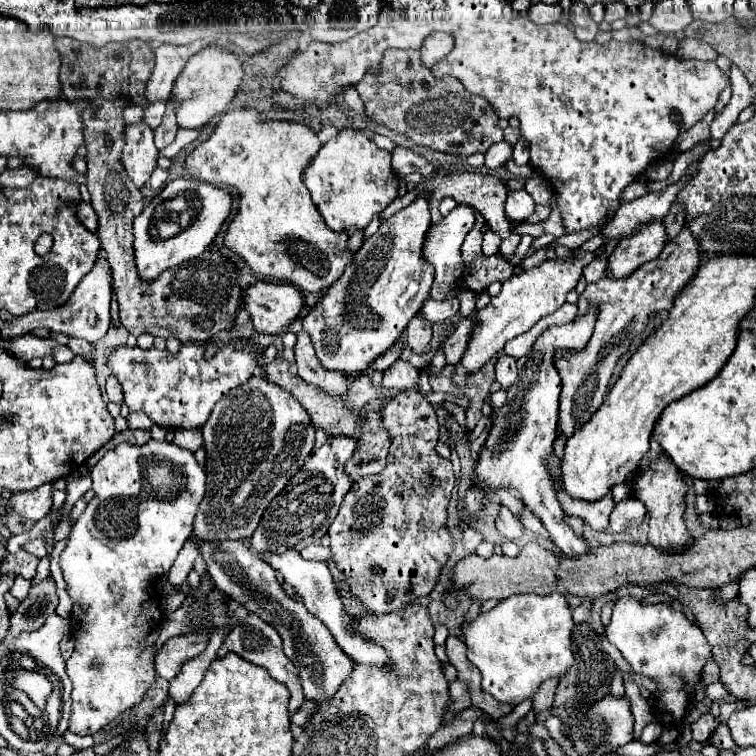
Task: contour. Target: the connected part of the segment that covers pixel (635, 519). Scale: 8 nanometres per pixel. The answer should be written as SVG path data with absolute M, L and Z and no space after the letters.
M627 498L619 504L615 504L613 512L611 512L611 530L613 532L623 532L627 528L635 528L643 522L647 514L647 508L643 502L639 502L637 498Z

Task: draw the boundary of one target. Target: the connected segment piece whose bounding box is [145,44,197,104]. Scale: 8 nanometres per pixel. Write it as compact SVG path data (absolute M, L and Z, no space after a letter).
M195 44L191 46L159 46L155 50L155 68L151 78L145 84L145 100L153 104L157 100L167 102L171 96L171 84L183 70L185 62L197 52Z

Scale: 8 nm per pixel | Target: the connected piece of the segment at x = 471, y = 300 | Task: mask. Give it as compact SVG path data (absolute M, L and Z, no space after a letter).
M465 290L465 292L459 292L457 294L459 300L461 300L461 316L471 316L471 312L475 312L475 292L471 290Z

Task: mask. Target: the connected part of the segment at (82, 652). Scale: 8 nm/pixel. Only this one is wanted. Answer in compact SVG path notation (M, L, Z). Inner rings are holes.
M149 440L143 446L119 444L109 450L89 472L95 498L73 526L71 538L59 556L59 568L73 600L71 638L75 650L67 660L67 676L73 682L73 714L69 730L95 734L123 710L135 706L155 680L153 656L155 640L163 624L159 596L151 590L153 582L169 572L181 546L193 532L193 518L205 494L205 472L193 452L169 442Z

